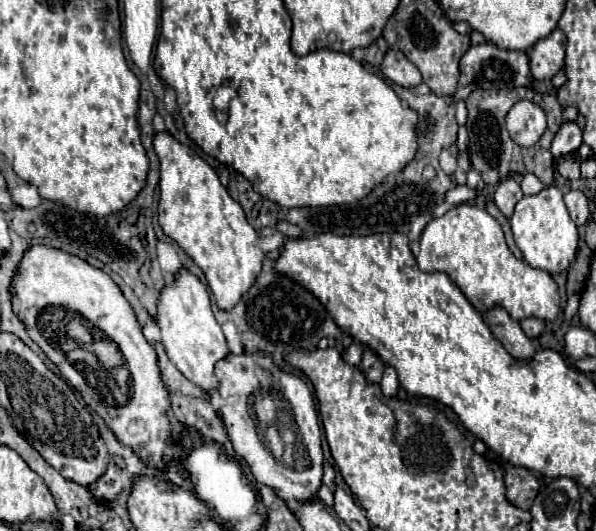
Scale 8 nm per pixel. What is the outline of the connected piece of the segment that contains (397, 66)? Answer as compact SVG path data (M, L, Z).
M389 50L385 54L381 70L391 82L395 82L395 84L399 84L403 88L415 88L415 86L419 86L423 82L419 68L415 68L415 64L411 64L403 56L403 52L399 52L399 50L397 52Z

